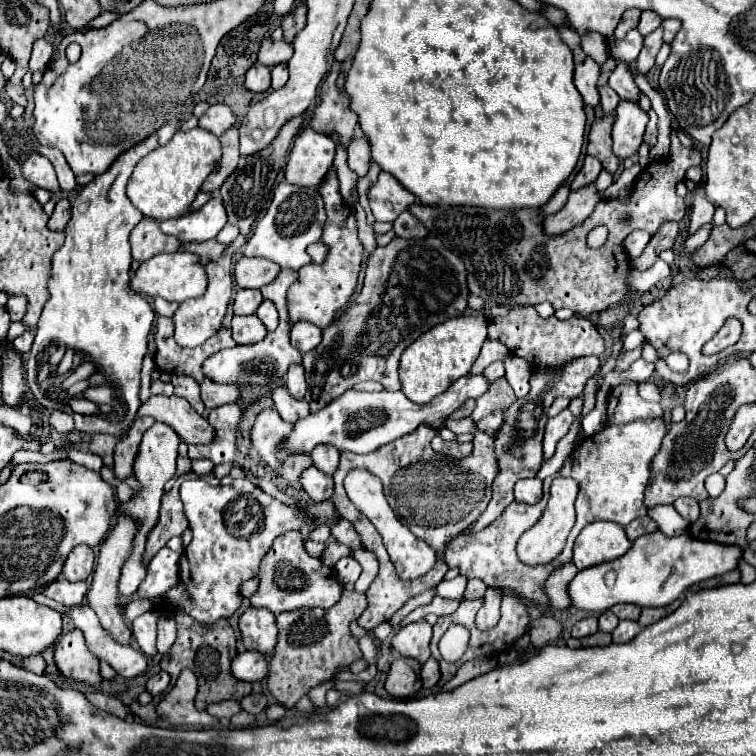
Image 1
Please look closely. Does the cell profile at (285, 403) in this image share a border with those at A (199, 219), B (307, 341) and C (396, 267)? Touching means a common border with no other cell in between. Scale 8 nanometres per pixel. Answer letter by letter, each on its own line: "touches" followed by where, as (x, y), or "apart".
A: apart
B: apart
C: touches (307, 404)

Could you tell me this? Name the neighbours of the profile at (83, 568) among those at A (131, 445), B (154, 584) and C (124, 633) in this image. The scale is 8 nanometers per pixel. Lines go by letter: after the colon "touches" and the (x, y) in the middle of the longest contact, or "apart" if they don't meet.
A: apart
B: apart
C: touches (94, 566)

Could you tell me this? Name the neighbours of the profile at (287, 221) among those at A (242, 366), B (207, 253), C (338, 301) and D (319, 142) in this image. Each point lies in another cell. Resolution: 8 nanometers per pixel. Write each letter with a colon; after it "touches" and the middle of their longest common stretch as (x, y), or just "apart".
A: touches (290, 268)
B: apart
C: touches (325, 212)
D: touches (300, 185)

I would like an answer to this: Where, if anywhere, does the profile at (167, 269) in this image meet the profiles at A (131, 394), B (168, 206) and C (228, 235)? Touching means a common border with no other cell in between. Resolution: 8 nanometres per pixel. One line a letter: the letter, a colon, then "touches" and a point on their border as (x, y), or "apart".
A: touches (136, 290)
B: apart
C: apart

